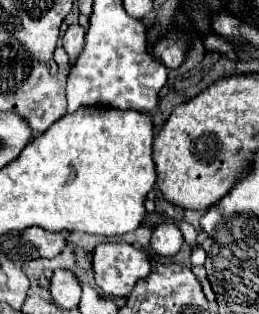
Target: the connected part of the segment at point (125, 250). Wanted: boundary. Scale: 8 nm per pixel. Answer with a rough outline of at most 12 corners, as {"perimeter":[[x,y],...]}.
{"perimeter":[[125,242],[93,250],[95,282],[127,298],[149,276],[149,254]]}

